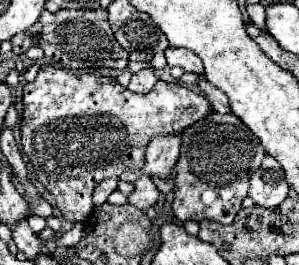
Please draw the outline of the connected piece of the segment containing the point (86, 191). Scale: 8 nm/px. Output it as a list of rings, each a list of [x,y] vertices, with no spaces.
[[[42,65],[36,79],[24,85],[24,113],[22,113],[22,153],[32,161],[38,181],[56,199],[62,217],[70,223],[84,221],[92,213],[92,193],[96,183],[108,177],[120,177],[124,171],[138,171],[144,167],[144,151],[154,135],[166,135],[184,131],[198,119],[210,113],[210,105],[204,95],[186,89],[180,83],[158,81],[146,95],[132,93],[112,77],[94,73],[72,75],[52,65]]]

